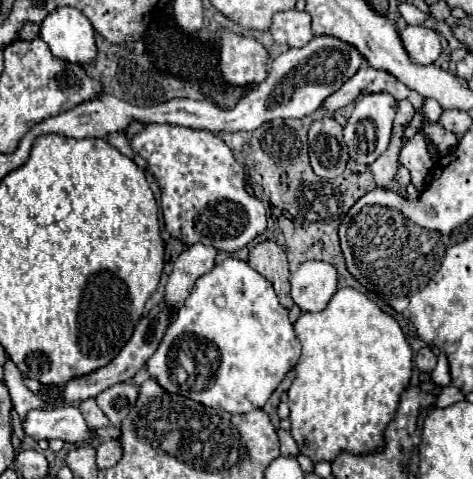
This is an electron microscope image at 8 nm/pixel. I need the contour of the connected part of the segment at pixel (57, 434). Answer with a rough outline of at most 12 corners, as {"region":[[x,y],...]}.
{"region":[[74,405],[30,411],[36,441],[88,443],[96,437]]}

